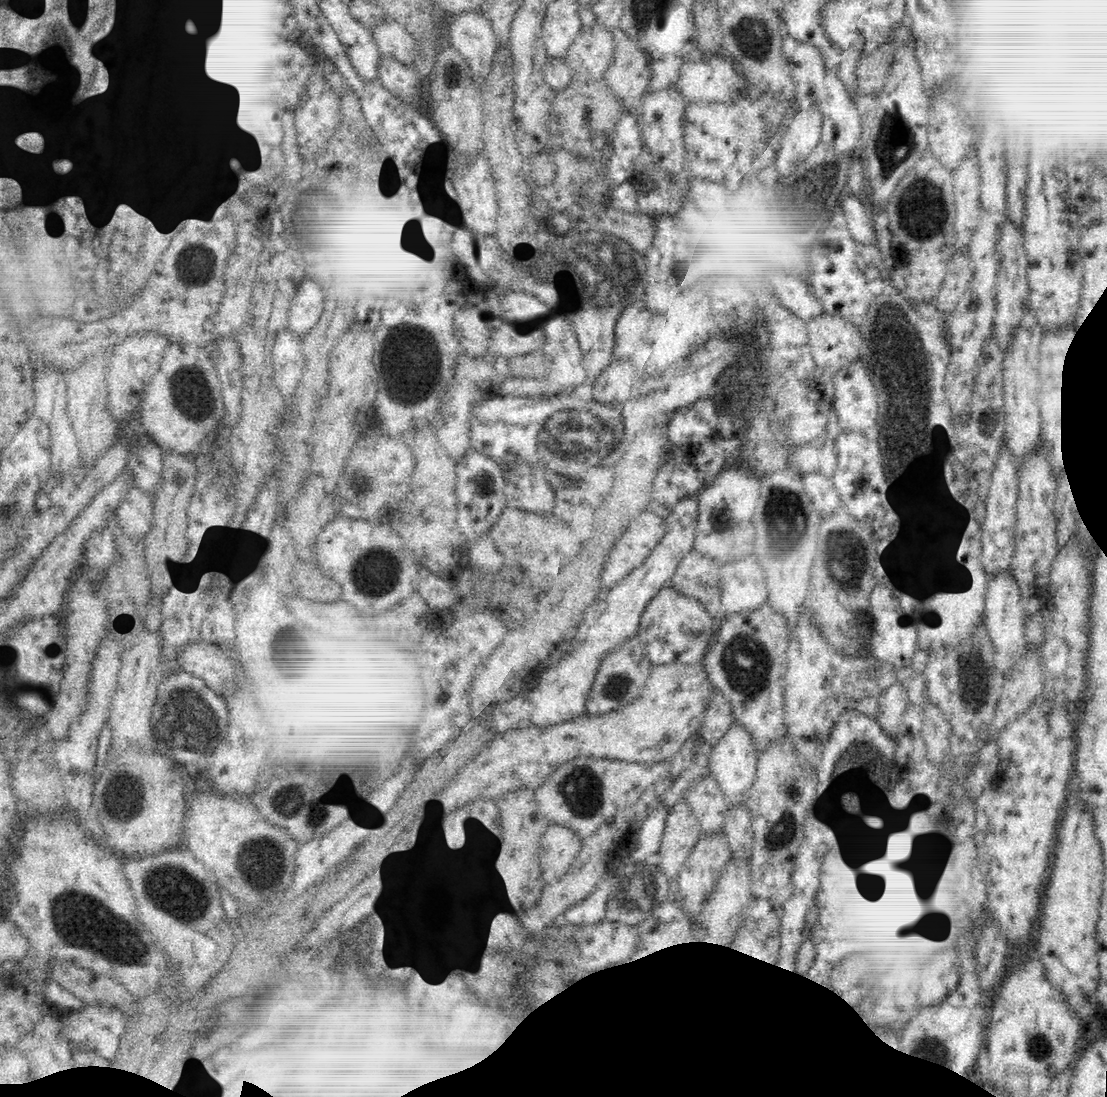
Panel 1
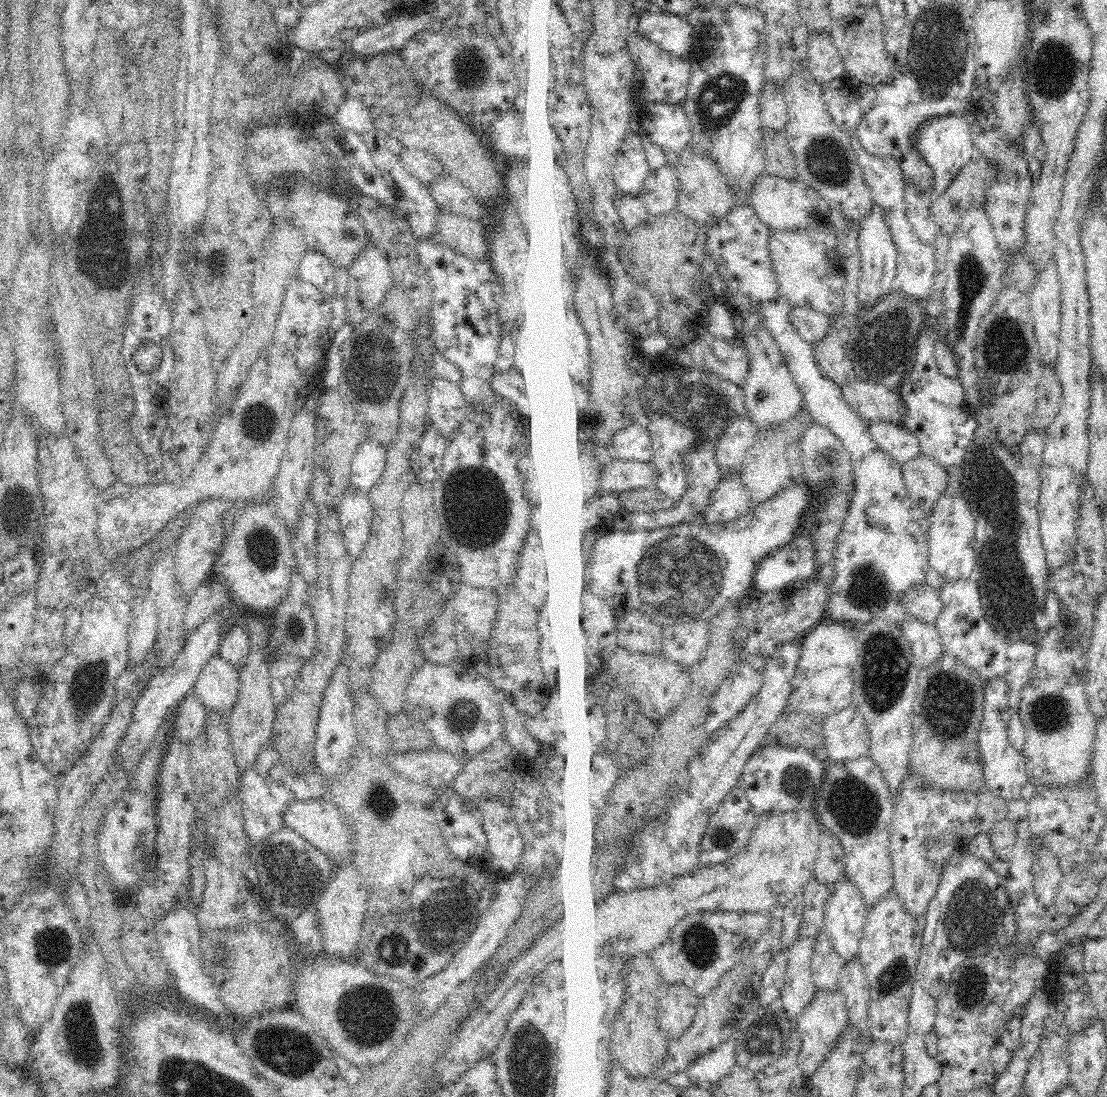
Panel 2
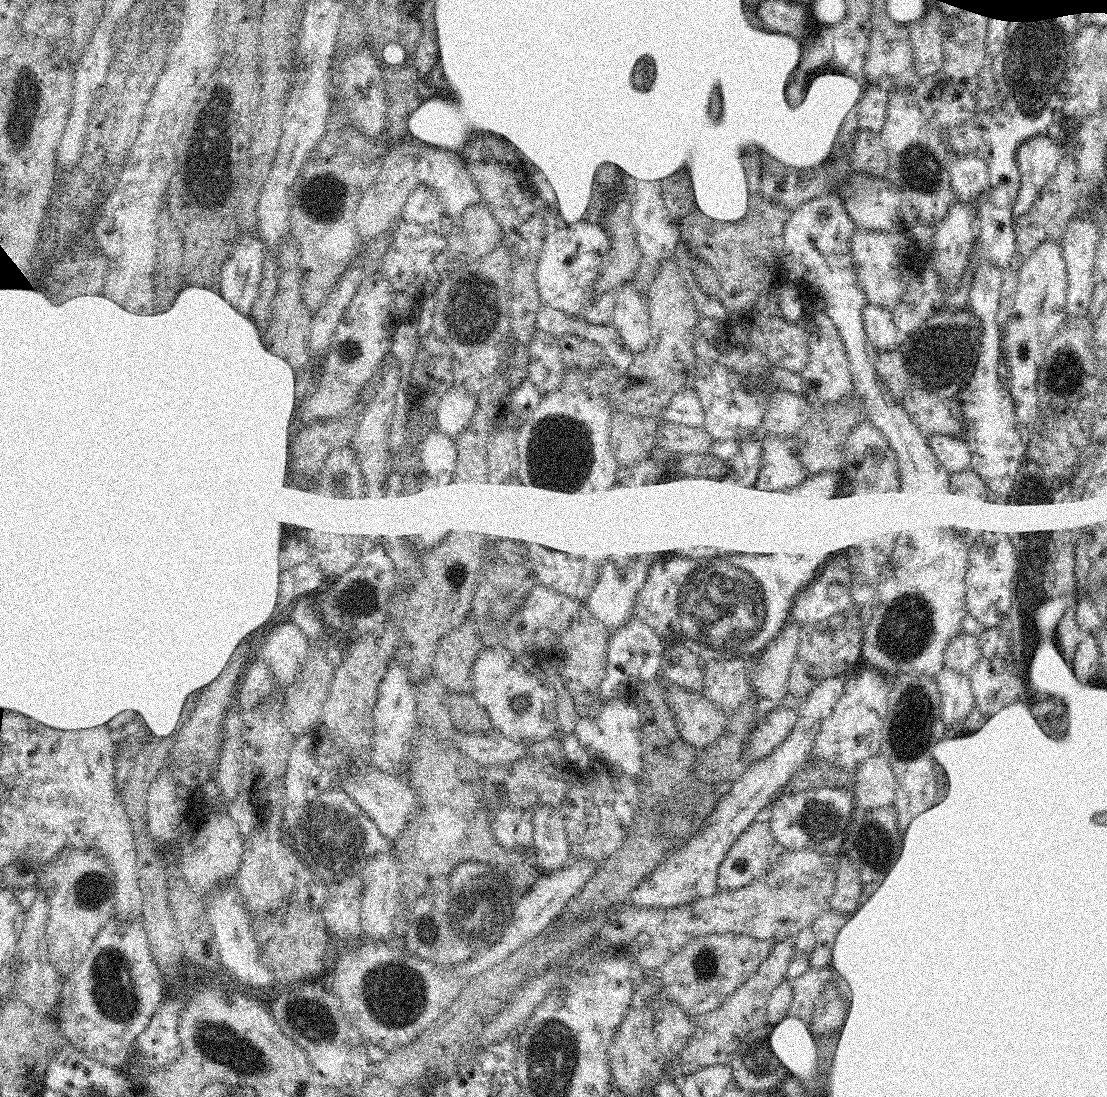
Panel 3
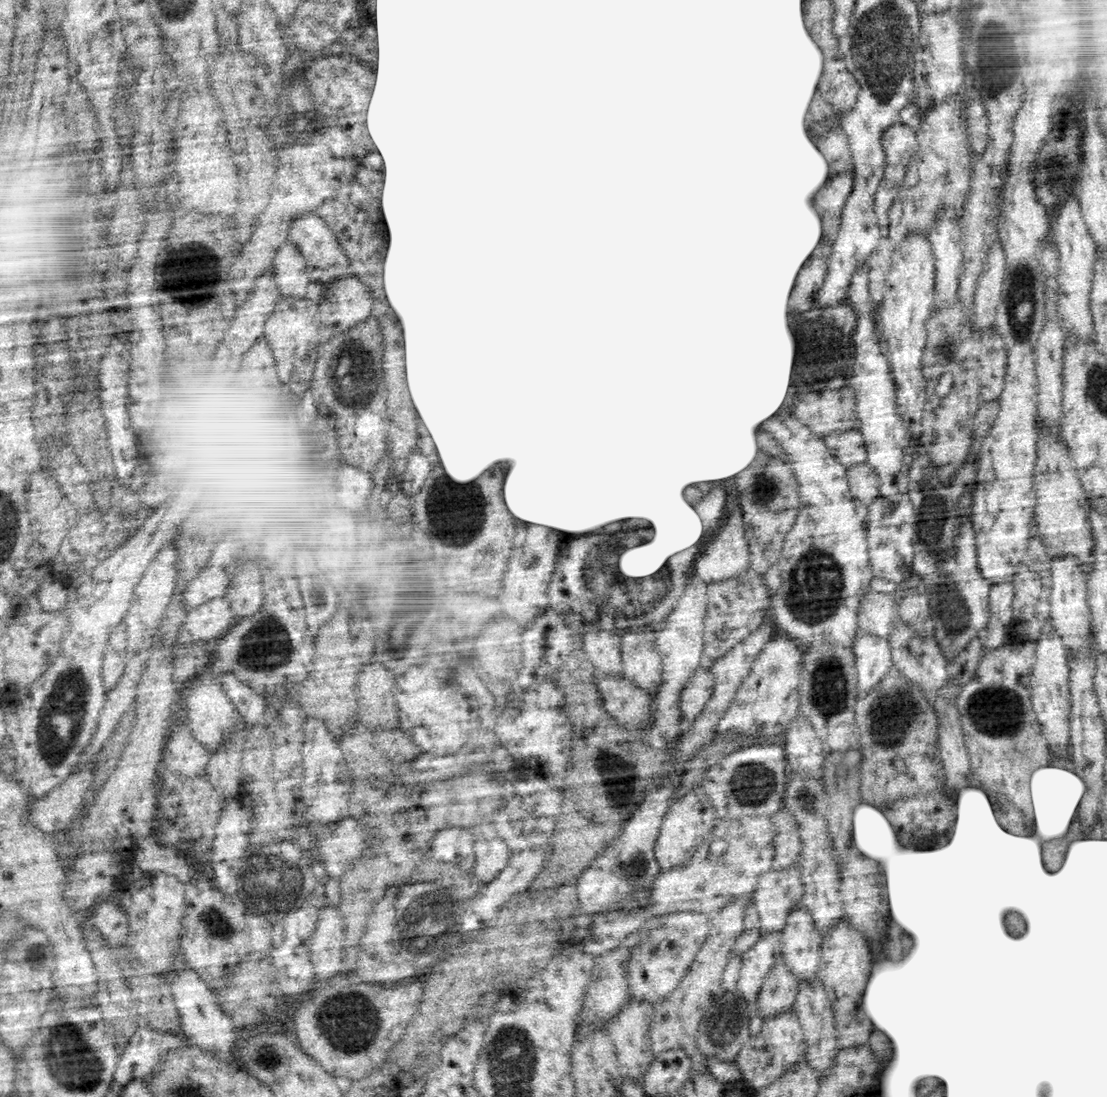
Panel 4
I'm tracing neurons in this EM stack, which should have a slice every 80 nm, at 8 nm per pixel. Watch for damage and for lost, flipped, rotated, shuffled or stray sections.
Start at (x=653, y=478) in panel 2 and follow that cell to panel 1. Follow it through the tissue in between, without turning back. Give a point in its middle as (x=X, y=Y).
(x=510, y=340)

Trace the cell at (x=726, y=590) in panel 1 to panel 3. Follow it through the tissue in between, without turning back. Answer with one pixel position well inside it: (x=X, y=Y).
(x=876, y=787)

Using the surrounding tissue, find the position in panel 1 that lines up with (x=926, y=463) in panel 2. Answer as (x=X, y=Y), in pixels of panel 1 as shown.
(x=835, y=326)

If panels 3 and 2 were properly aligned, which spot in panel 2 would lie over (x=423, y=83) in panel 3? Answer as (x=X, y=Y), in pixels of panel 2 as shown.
(x=306, y=140)

